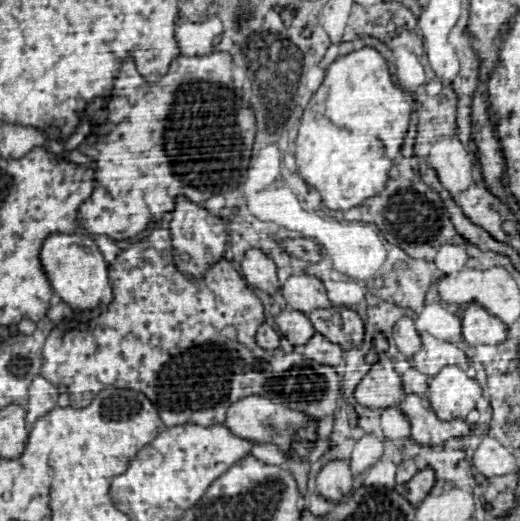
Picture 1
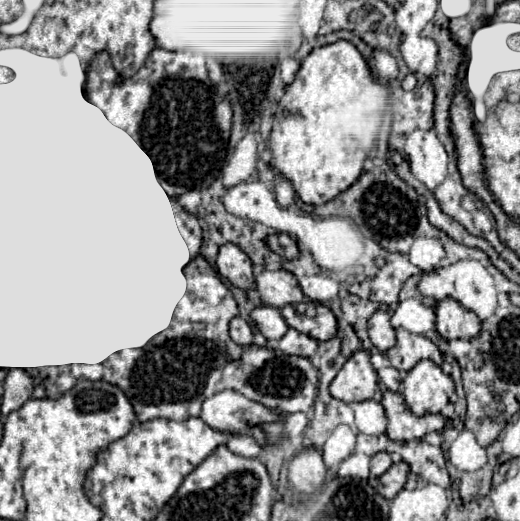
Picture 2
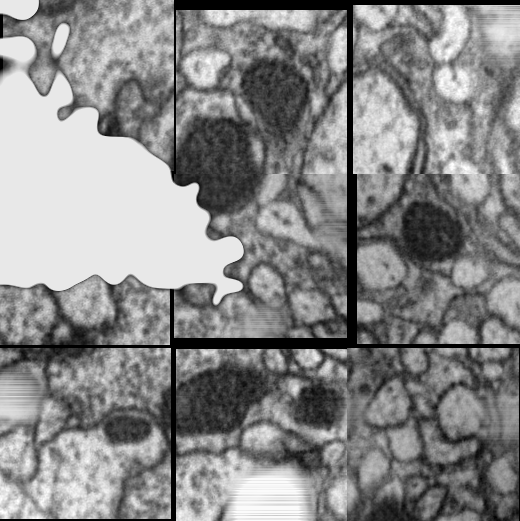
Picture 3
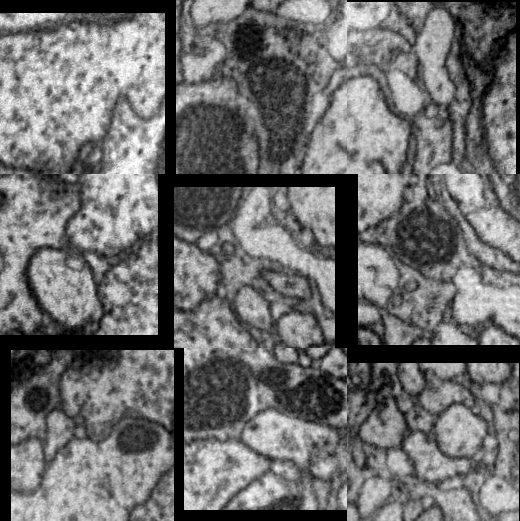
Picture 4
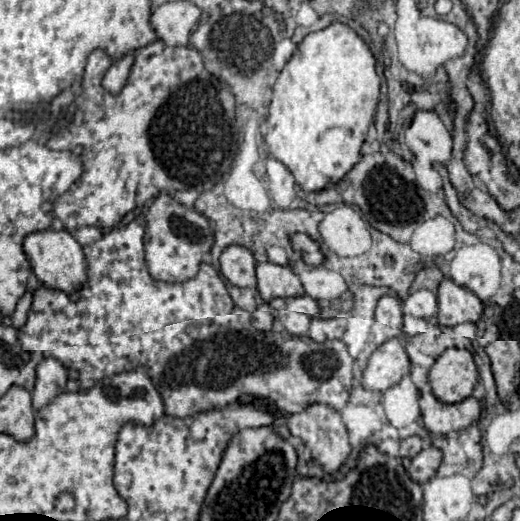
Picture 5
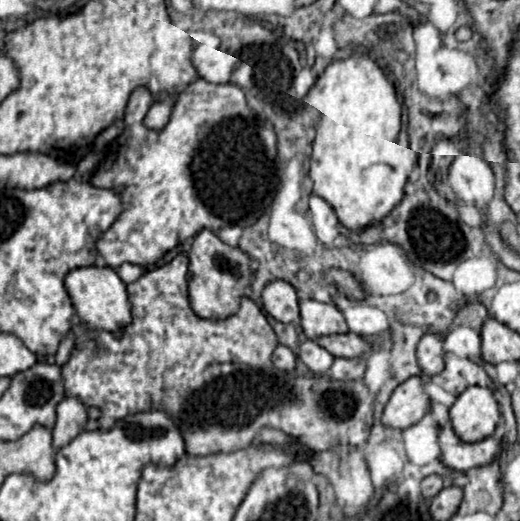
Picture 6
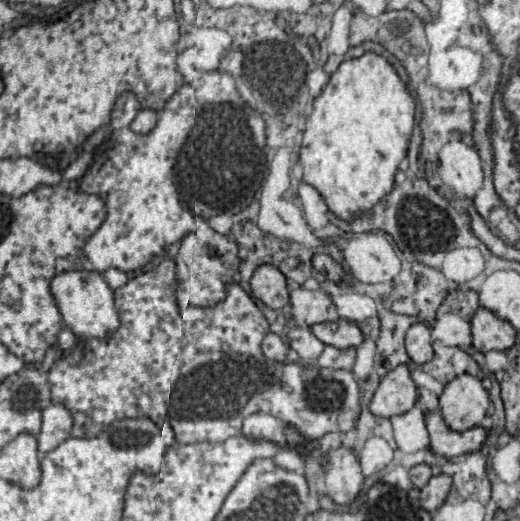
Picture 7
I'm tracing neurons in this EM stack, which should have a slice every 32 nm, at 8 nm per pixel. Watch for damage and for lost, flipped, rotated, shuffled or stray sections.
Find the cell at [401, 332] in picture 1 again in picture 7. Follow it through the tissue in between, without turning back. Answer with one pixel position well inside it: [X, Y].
[418, 346]

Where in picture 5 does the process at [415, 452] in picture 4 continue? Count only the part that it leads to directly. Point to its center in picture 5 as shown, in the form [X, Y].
[438, 418]

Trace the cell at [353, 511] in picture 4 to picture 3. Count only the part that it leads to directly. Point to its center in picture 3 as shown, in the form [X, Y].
[345, 498]

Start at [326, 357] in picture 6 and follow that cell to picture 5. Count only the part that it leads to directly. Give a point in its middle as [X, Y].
[297, 324]

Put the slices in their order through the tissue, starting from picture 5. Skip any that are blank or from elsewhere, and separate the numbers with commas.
5, 6, 7, 3, 2, 1, 4

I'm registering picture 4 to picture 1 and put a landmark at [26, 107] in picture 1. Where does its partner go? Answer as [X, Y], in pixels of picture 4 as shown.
[20, 148]

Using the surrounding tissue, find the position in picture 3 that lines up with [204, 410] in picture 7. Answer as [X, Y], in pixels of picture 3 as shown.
[205, 420]

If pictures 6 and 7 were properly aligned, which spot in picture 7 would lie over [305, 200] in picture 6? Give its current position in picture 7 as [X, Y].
[295, 187]

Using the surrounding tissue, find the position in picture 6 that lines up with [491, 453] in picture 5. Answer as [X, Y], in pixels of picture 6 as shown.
[513, 489]

